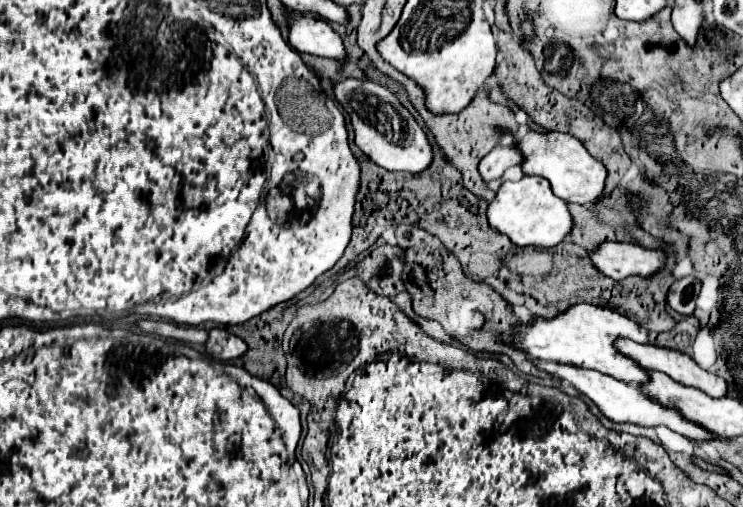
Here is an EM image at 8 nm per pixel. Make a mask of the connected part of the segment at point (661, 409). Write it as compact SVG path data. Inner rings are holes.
M534 360L534 364L540 368L540 370L546 370L548 374L552 376L558 376L562 380L568 380L574 384L574 388L578 392L582 392L584 396L588 396L600 410L604 416L608 416L610 420L614 422L634 422L634 424L642 424L642 426L648 426L648 428L654 428L654 426L666 426L670 428L672 432L688 438L690 442L708 442L708 440L718 440L720 436L708 432L706 428L702 428L700 424L696 422L690 422L686 418L682 418L682 414L676 410L676 408L668 408L668 406L662 406L660 402L652 400L646 392L642 392L638 386L634 384L626 384L626 382L620 382L616 378L610 378L606 374L598 374L596 370L584 370L584 368L576 368L576 366L562 366L562 364L556 364L556 362L544 362L544 360Z

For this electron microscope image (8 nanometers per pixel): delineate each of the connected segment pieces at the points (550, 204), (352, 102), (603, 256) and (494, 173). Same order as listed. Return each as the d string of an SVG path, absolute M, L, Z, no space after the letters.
M524 176L520 182L502 182L496 198L488 204L490 226L506 234L516 246L558 246L572 232L572 216L568 204L554 196L546 178Z
M348 78L334 84L336 100L352 116L356 130L356 146L378 166L386 170L404 170L410 174L420 174L432 164L432 146L426 132L416 122L416 118L400 104L400 100L384 86L376 82L362 82Z
M604 242L590 254L594 266L612 280L624 280L628 276L652 278L666 264L666 250L650 250L638 244Z
M506 142L506 144L496 146L490 154L486 154L486 156L480 160L478 170L480 170L482 178L484 178L486 182L490 182L490 180L502 178L504 170L510 168L510 166L514 166L514 164L520 164L520 160L522 160L522 152L518 150L518 146Z

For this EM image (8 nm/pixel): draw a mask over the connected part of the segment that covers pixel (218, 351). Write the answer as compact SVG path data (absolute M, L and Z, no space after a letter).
M214 328L210 330L210 338L206 342L206 352L210 356L214 356L214 360L236 360L240 356L244 356L248 350L246 342L226 330Z

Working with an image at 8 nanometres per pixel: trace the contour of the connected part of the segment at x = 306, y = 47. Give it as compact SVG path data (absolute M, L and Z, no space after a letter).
M290 12L290 44L298 52L326 56L340 62L346 60L342 38L330 28L328 22L314 16Z

